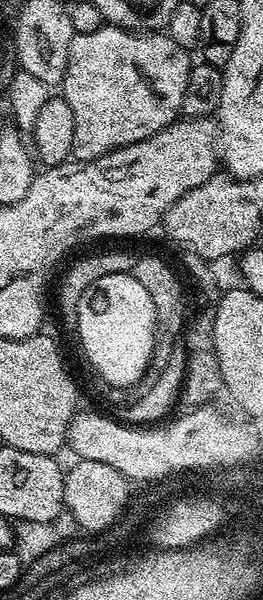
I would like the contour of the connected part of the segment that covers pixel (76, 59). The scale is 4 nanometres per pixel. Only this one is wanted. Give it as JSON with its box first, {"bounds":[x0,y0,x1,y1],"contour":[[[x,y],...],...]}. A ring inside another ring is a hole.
{"bounds":[59,26,191,162],"contour":[[[101,26],[105,28],[97,28],[94,32],[78,31],[71,38],[71,50],[67,50],[67,70],[65,71],[65,79],[61,81],[59,88],[63,90],[63,99],[67,102],[67,106],[71,106],[71,115],[75,117],[75,142],[73,143],[72,159],[77,162],[86,160],[98,160],[103,154],[113,152],[117,148],[123,146],[131,146],[131,142],[139,142],[151,138],[151,134],[155,134],[159,130],[163,130],[174,120],[181,116],[181,107],[183,106],[183,94],[187,91],[187,78],[191,67],[190,53],[183,46],[179,46],[179,42],[175,42],[167,34],[160,31],[142,34],[140,32],[131,32],[128,28],[118,28],[116,26]]]}

